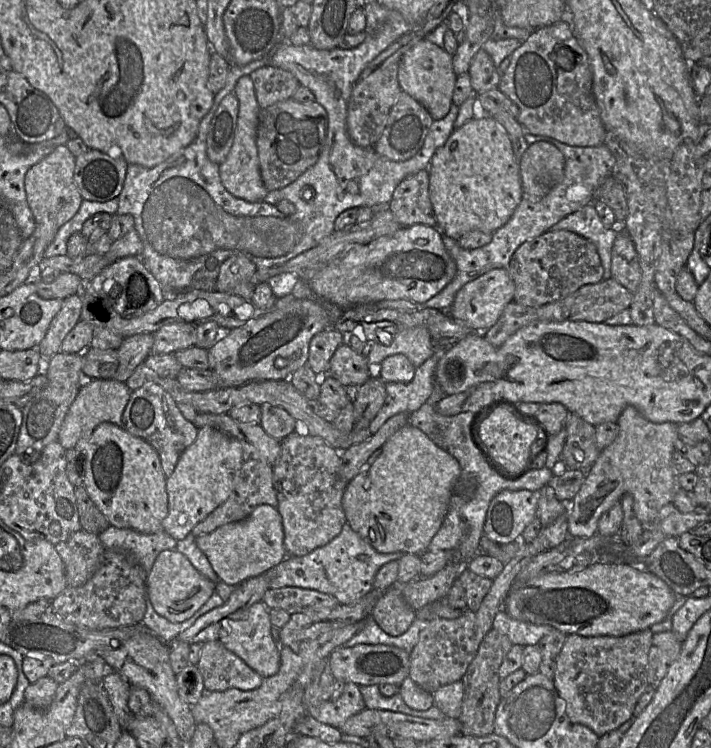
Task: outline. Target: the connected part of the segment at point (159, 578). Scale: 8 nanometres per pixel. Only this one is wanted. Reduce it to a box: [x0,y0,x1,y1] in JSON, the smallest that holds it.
[146,549,215,623]

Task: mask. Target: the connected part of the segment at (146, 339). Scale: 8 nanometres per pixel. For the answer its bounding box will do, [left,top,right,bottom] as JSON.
[112,333,153,383]

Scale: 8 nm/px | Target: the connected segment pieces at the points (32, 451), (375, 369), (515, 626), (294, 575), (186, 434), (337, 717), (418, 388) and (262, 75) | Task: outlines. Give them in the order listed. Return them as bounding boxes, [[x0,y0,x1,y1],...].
[[15,351,83,464],[329,342,380,390],[492,610,554,646],[261,522,404,605],[120,383,199,477],[307,682,366,728],[369,345,446,434],[249,66,300,109]]

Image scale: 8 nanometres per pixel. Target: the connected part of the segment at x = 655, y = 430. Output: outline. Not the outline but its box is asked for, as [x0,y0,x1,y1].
[568,406,678,538]

